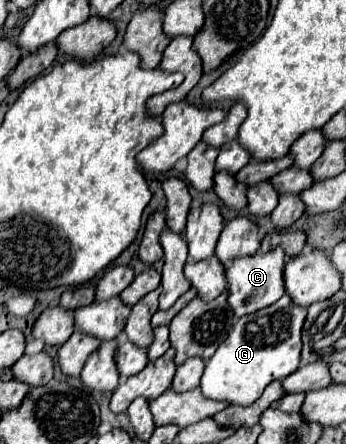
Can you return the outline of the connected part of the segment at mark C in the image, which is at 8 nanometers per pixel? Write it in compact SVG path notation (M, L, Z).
M276 247L268 253L254 253L250 257L234 257L232 265L226 269L226 279L230 283L230 297L228 303L236 317L242 317L246 313L254 313L258 309L264 309L266 305L272 305L286 293L284 289L284 249Z

